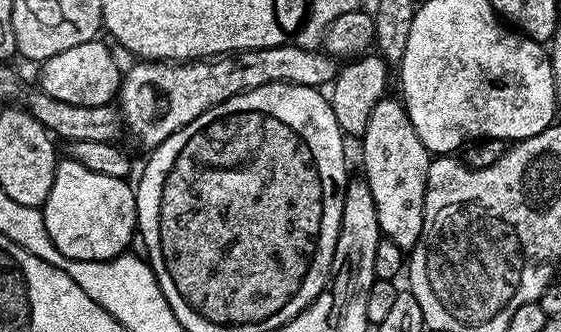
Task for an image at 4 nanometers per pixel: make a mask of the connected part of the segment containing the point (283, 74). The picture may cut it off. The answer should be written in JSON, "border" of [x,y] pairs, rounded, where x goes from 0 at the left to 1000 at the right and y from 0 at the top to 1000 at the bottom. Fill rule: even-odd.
{"border":[[[528,127],[474,145],[433,145],[428,157],[389,169],[381,181],[251,181],[241,187],[216,235],[212,334],[219,386],[258,452],[271,452],[326,380],[348,367],[355,343],[440,271],[478,253],[524,253],[572,271],[592,256],[602,202],[602,184],[578,154],[540,145]]]}

